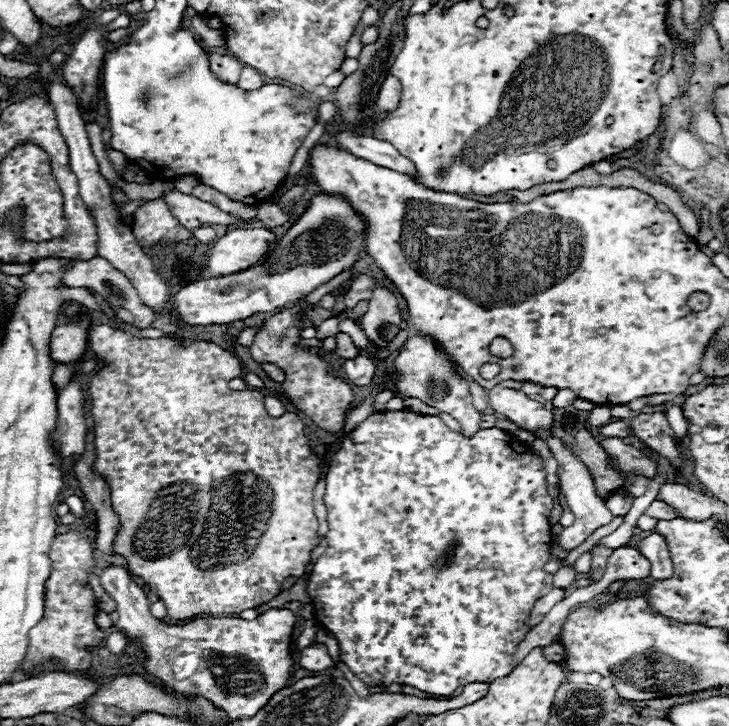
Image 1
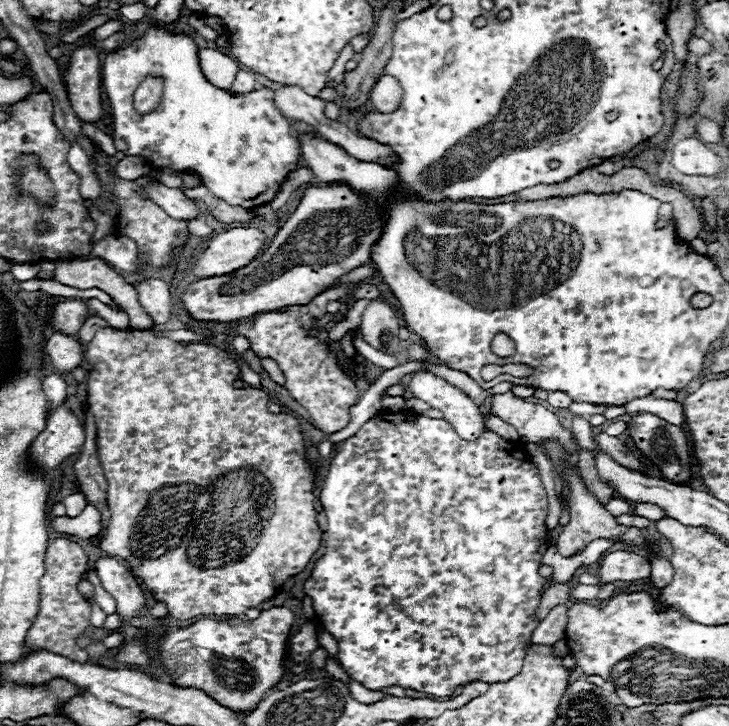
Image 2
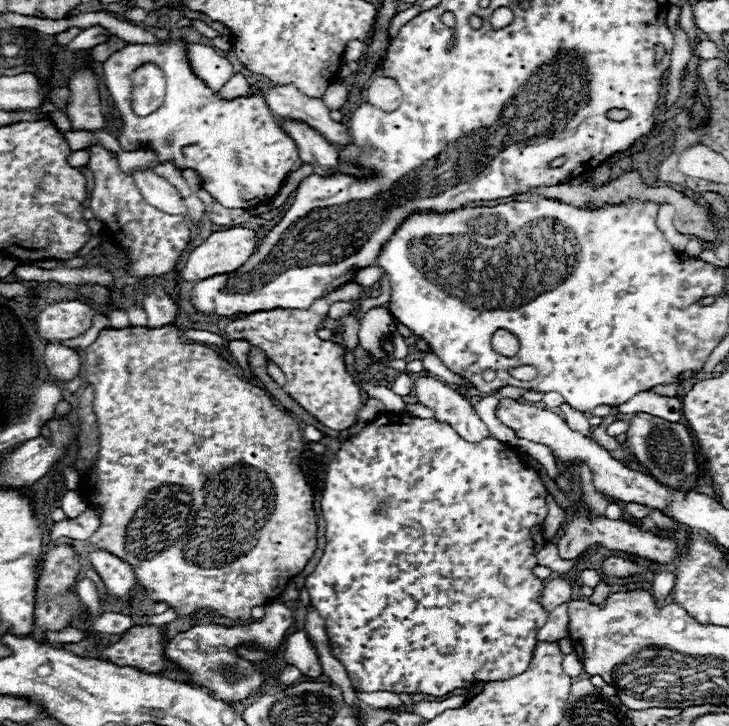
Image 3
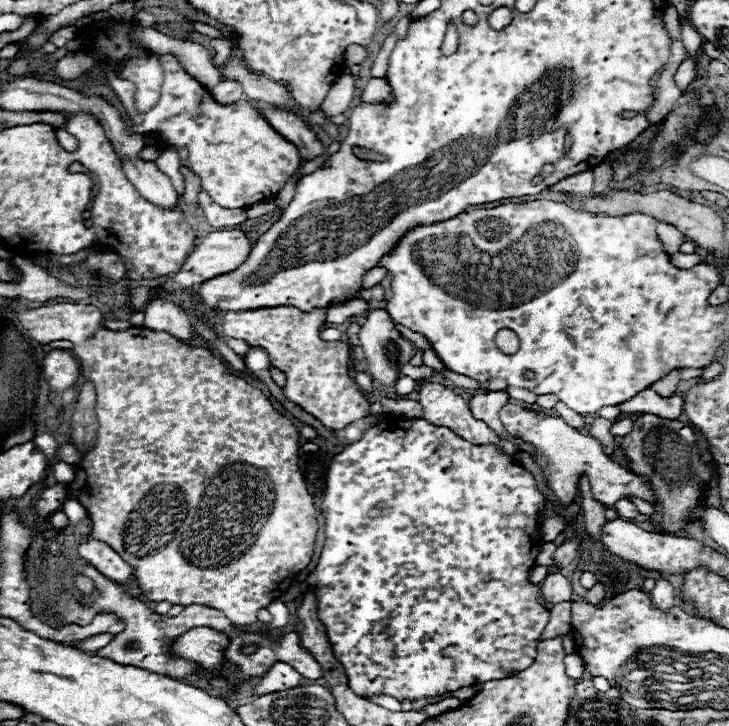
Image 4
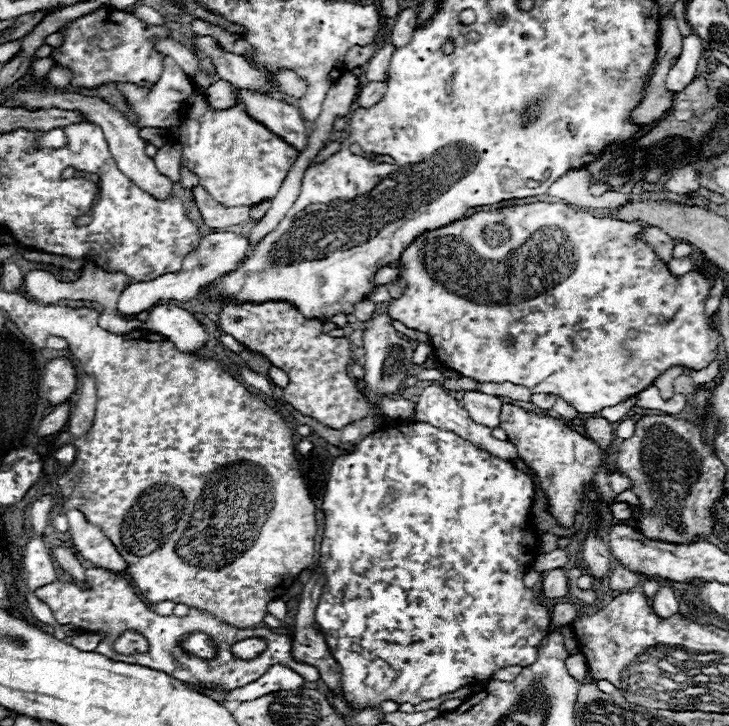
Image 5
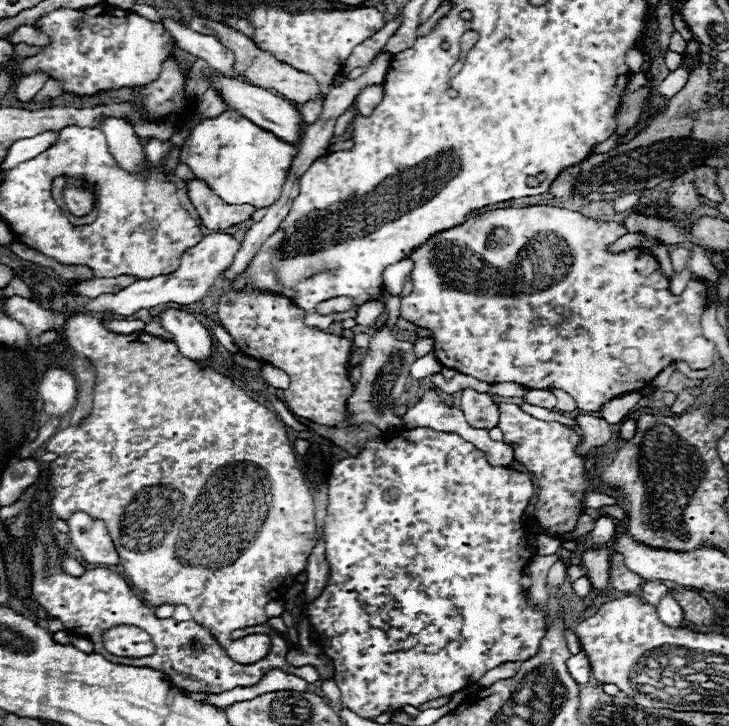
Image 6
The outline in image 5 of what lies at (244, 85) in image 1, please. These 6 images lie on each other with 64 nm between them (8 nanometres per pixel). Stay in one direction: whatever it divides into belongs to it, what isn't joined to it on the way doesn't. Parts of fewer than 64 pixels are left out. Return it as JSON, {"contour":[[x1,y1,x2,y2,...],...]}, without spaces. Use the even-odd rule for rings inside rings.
{"contour":[[224,80,214,82,206,90,206,96,208,96,208,102,212,104,212,108,232,108,232,104,236,104,236,100,238,100,236,88]]}

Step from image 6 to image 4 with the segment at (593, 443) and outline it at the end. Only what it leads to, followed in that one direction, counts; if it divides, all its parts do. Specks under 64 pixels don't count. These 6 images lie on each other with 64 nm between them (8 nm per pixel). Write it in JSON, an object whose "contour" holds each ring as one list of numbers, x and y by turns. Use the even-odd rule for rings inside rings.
{"contour":[[596,418,596,422,590,426,590,436,600,440,600,444,604,444,604,450,612,454,616,448,616,442,614,442,614,436,610,434,610,426,612,426,612,420]]}

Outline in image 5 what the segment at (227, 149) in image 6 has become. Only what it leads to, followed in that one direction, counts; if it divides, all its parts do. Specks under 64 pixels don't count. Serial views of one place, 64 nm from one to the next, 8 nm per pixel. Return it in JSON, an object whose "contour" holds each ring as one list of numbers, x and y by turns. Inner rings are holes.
{"contour":[[164,56,164,72,158,82,158,92,146,92,144,88,138,88,136,84,118,82,116,84,122,96,154,96,156,100,128,100,132,110,138,116,136,126,138,128,164,128,168,134,182,146,182,166,192,170,200,178,200,186,222,206,254,206,262,200,272,200,276,192,280,190,288,170,298,158,298,150,284,142,280,136,270,132,264,124,250,118,244,104,236,104,226,110,212,110,206,102,206,96,196,88,190,80,190,76,170,58]]}

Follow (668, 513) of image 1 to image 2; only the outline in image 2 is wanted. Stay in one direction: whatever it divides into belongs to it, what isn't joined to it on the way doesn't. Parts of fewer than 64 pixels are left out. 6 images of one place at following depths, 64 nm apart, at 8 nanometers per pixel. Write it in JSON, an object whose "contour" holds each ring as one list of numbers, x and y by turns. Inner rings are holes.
{"contour":[[636,504,636,514,648,520,660,520,666,516,666,512,658,504]]}

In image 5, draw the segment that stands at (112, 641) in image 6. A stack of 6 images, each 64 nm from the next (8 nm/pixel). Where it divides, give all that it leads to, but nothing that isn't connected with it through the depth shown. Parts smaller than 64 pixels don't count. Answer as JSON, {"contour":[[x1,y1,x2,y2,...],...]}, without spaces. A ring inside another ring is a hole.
{"contour":[[124,632,116,640,114,650,120,652,120,654,140,654,140,652,146,652,148,650,148,644,146,644,144,636,140,636,136,632]]}

